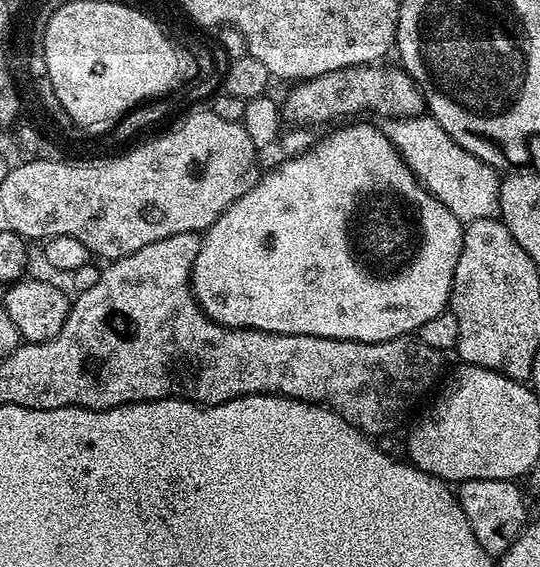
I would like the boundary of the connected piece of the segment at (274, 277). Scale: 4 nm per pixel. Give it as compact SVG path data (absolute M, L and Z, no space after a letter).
M348 123L345 129L336 129L329 137L324 137L315 142L311 147L289 156L288 161L281 163L277 169L272 169L263 174L260 180L246 195L242 195L242 199L238 199L229 209L222 211L222 215L218 215L218 219L209 229L205 229L200 242L200 250L198 251L198 259L194 259L194 267L192 268L192 293L196 296L196 301L200 304L201 311L210 318L211 321L217 321L220 325L225 325L231 329L257 329L258 331L266 331L267 333L297 333L298 335L314 335L315 337L329 337L330 339L342 339L343 341L365 341L366 343L374 343L375 341L389 341L395 337L406 337L415 334L422 327L422 323L426 323L429 319L434 319L434 315L445 312L449 308L450 298L452 296L452 280L454 279L454 267L458 263L458 255L462 251L462 239L464 238L464 225L452 212L446 208L442 202L428 189L421 185L419 179L412 174L412 169L404 161L404 156L394 147L394 143L383 133L381 128L374 129L370 125L352 125L356 123Z

